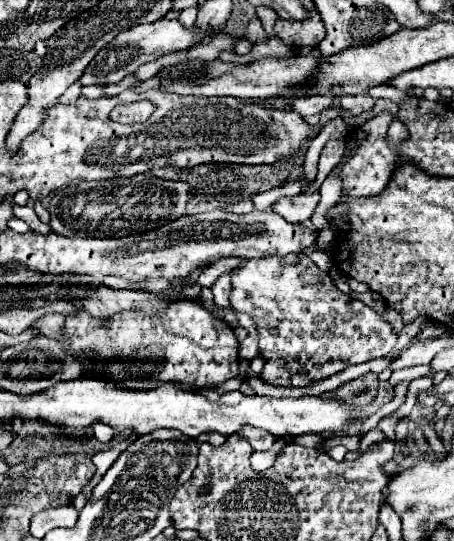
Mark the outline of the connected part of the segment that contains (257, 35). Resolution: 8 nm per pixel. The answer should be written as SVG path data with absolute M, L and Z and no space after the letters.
M252 20L252 22L248 24L246 40L250 40L250 42L264 42L264 40L266 40L266 34L264 34L264 28L262 28L260 20Z

